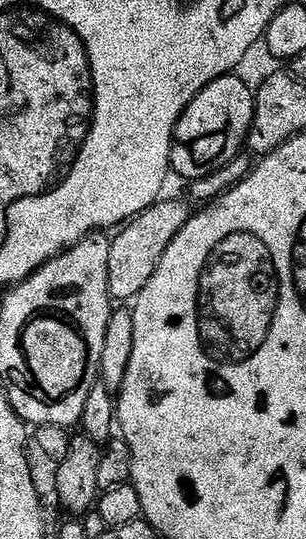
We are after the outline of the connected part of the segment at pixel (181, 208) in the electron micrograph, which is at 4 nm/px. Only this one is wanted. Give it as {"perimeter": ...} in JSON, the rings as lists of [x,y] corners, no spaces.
{"perimeter":[[[168,197],[160,199],[143,214],[130,220],[120,230],[122,232],[116,238],[112,238],[108,251],[108,287],[114,300],[132,300],[145,288],[147,281],[154,275],[167,245],[187,223],[190,214],[191,208],[185,202]]]}

